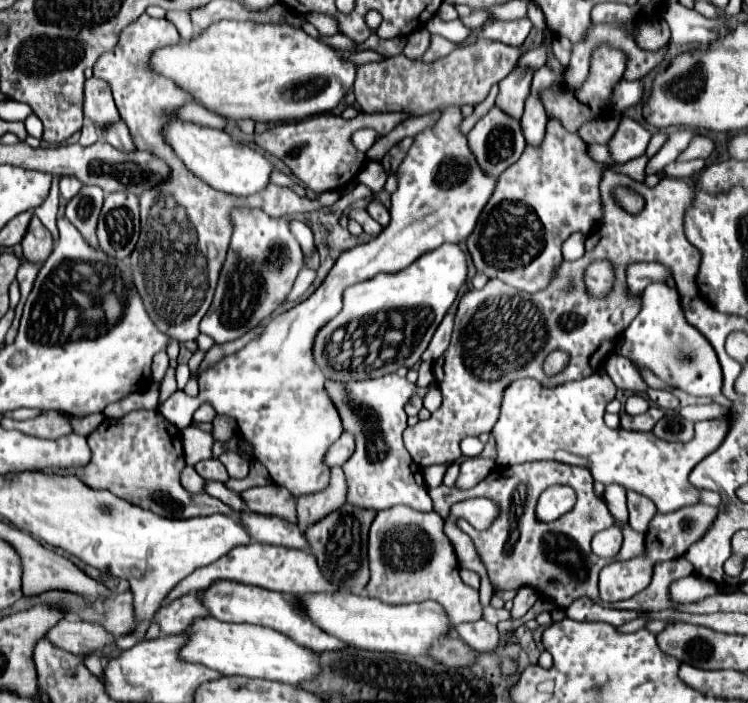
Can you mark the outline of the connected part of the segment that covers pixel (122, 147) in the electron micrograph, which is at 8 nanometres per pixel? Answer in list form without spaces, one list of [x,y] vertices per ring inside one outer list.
[[[119,121],[119,125],[111,125],[111,127],[107,127],[105,133],[103,133],[103,139],[109,141],[109,143],[111,143],[115,149],[119,149],[119,151],[127,151],[127,153],[137,151],[135,143],[131,141],[129,129],[127,129],[127,125],[125,125],[123,121]]]

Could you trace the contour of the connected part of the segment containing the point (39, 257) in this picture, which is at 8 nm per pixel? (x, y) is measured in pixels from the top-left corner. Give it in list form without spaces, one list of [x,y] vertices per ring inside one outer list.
[[[33,217],[29,223],[29,229],[21,241],[23,245],[23,257],[31,263],[43,263],[51,255],[53,249],[53,237],[51,233],[43,227],[43,223]]]

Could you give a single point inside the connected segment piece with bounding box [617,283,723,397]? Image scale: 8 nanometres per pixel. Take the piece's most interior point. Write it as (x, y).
(659, 339)

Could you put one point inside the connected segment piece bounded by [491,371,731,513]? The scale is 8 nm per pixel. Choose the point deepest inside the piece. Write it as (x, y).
(565, 423)

